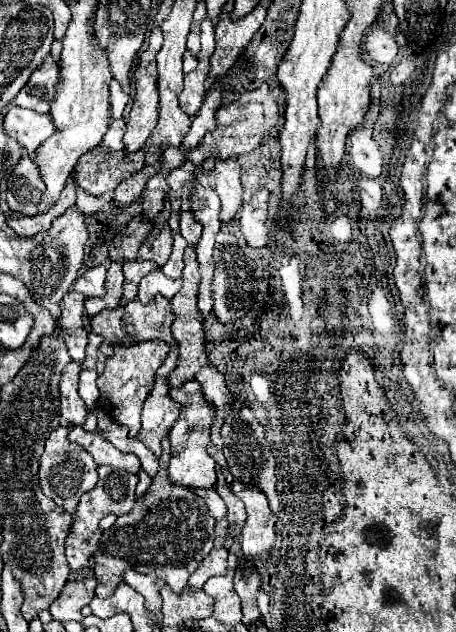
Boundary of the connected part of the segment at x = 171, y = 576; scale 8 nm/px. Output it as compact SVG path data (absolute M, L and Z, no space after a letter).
M164 436L160 470L152 480L152 486L142 498L136 498L130 514L118 516L112 528L104 530L100 546L94 552L98 598L112 596L116 586L124 582L126 570L136 570L140 574L152 574L156 578L164 578L166 584L174 590L174 594L182 594L190 574L200 566L204 556L212 550L216 520L210 516L206 502L196 494L194 488L176 486L176 482L168 478L168 462L170 462L170 440L168 436Z

